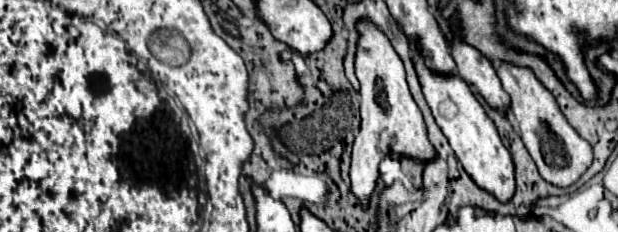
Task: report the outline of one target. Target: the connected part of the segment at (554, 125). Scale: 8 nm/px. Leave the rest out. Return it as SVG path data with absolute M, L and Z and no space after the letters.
M497 64L495 70L501 78L503 90L511 96L511 116L517 120L521 140L527 146L531 158L535 160L539 174L553 186L569 188L591 166L591 162L593 162L591 144L587 140L583 140L569 126L569 122L561 114L555 98L551 96L551 92L535 78L535 74L529 68Z

